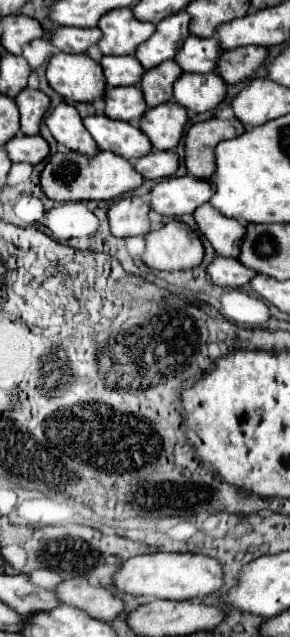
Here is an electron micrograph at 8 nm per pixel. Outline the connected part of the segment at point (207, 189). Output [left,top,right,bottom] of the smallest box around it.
[149,175,215,217]

